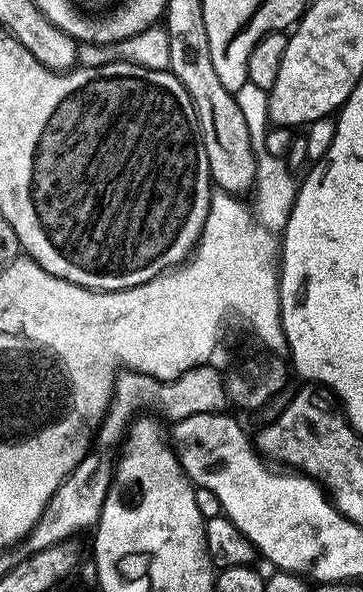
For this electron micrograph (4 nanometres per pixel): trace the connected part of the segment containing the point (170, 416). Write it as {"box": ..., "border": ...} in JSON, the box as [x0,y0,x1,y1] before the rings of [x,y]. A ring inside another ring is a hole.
{"box":[95,366,230,445],"border":[[[201,366],[194,370],[186,370],[172,380],[159,380],[141,372],[131,372],[126,376],[121,371],[116,378],[112,405],[108,408],[99,431],[96,432],[95,443],[119,445],[125,439],[132,422],[145,414],[151,414],[164,422],[175,422],[182,418],[190,418],[190,414],[224,412],[230,404],[226,380],[222,372],[220,376],[219,370],[212,367]]]}

